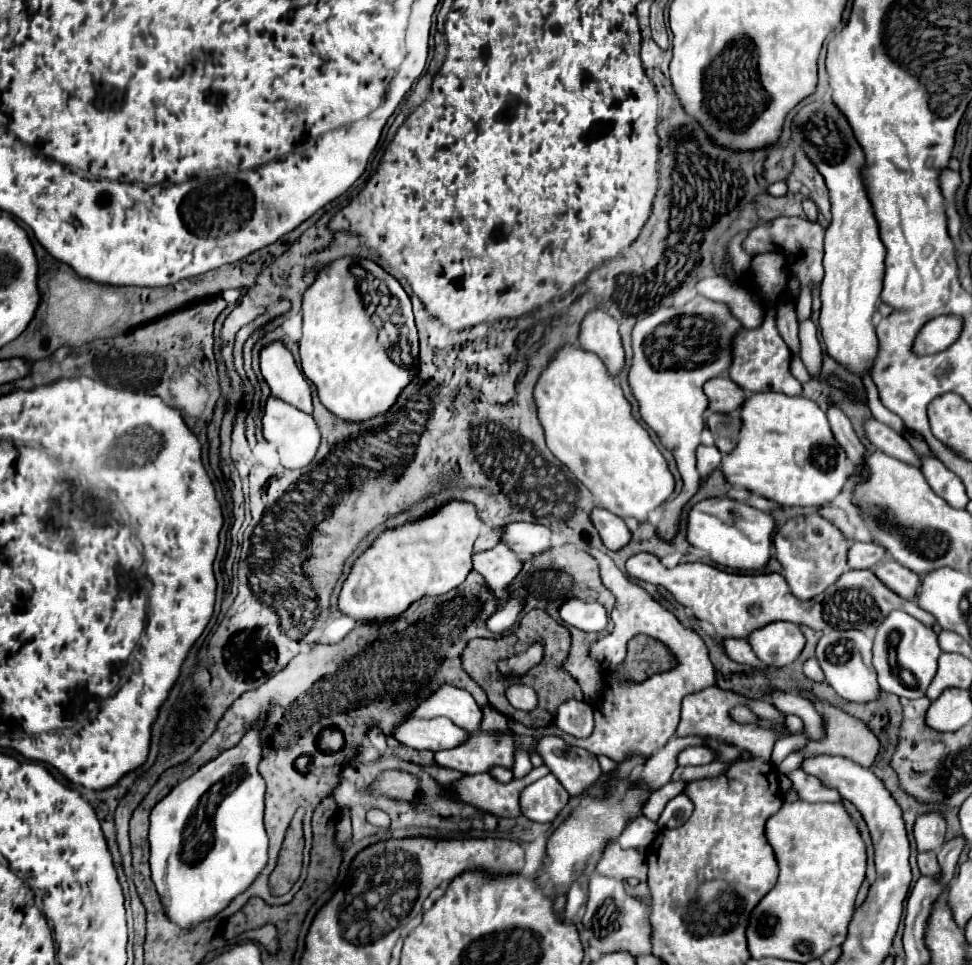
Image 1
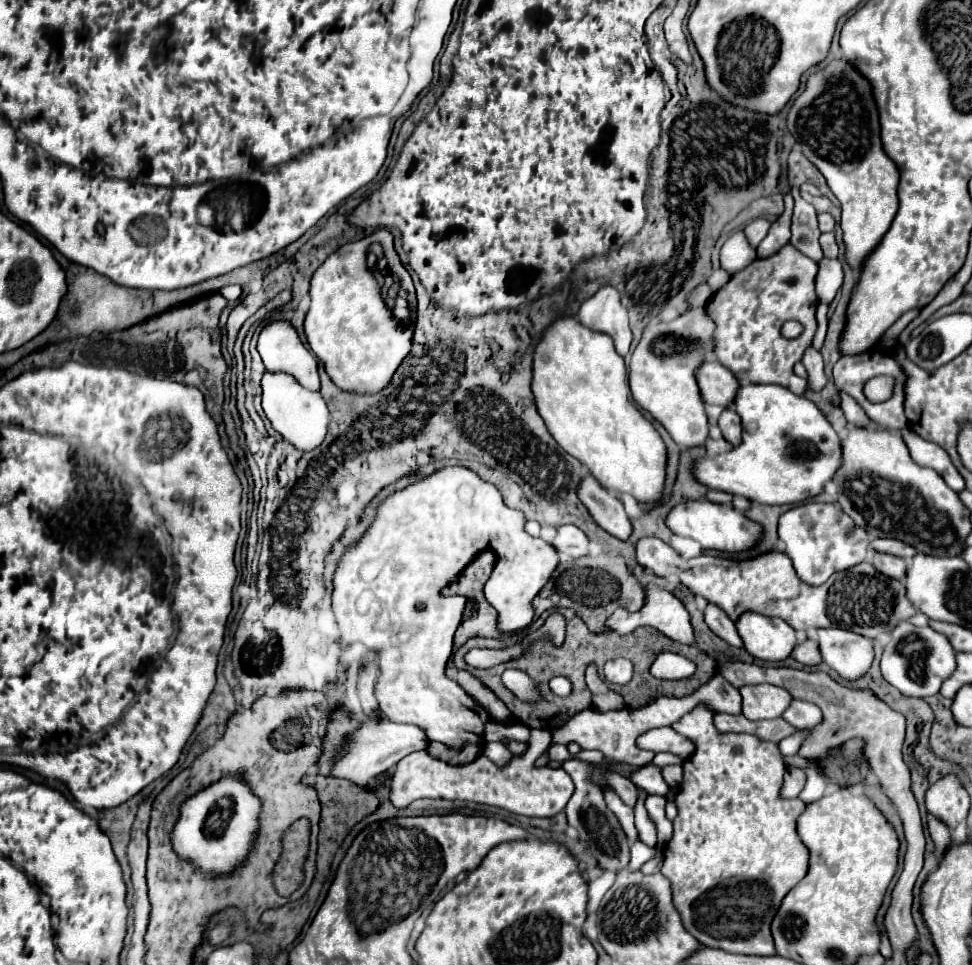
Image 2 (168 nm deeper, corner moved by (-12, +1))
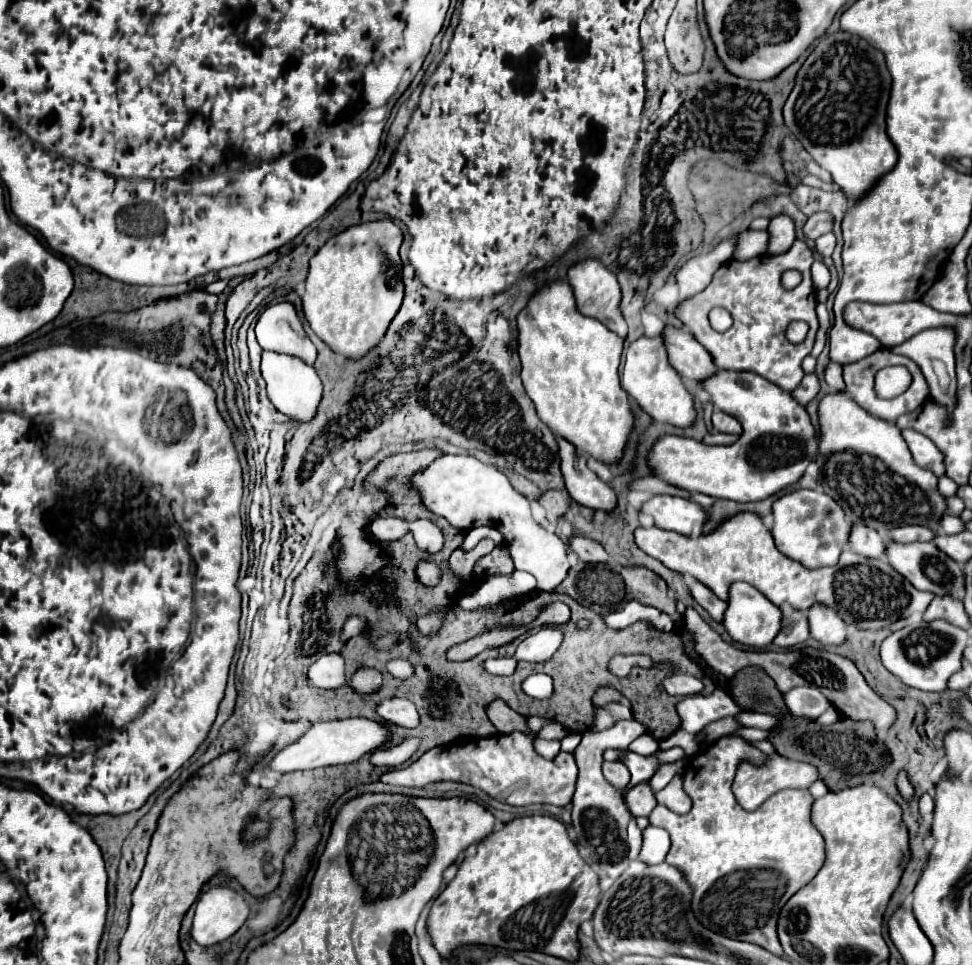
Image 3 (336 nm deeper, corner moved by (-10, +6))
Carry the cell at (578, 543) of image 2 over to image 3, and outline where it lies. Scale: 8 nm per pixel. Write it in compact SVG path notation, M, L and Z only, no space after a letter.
M572 538L570 548L580 556L580 560L596 565L596 562L608 562L608 554L601 544L586 538Z

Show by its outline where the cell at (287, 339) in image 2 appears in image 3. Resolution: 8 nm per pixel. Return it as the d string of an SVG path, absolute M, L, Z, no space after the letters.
M292 302L268 306L256 324L256 336L264 350L290 354L308 364L314 364L316 360L316 346L304 332L302 320Z

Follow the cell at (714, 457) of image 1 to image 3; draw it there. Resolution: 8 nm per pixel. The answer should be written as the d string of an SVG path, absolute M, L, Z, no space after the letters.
M708 434L702 442L704 444L734 444L738 440L738 436L732 434Z

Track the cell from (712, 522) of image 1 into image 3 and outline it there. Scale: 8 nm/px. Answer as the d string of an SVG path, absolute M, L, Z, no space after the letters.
M652 496L640 508L642 514L654 518L654 526L662 530L674 530L684 536L692 536L704 524L704 508L678 496Z

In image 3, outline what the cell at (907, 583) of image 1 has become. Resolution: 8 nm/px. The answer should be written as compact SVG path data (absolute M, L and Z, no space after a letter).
M852 524L852 528L850 528L850 548L856 554L868 556L868 558L882 558L886 544L884 544L884 538L876 530L862 526L862 524Z

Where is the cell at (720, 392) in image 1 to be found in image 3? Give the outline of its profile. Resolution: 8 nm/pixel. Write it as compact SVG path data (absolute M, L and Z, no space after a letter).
M666 326L662 338L668 352L668 362L678 374L700 382L716 372L712 356L694 340L692 334L674 326Z

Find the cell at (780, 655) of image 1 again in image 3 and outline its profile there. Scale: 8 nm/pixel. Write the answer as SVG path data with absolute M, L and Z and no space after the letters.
M734 582L728 590L728 608L726 608L722 624L736 642L754 646L754 648L764 648L772 644L772 640L780 632L782 612L778 606L768 602L768 598L762 592L758 592L754 586L750 586L748 582Z

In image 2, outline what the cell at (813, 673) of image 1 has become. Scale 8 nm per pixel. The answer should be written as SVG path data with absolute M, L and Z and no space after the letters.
M806 639L806 641L800 641L792 653L794 659L798 659L800 663L804 665L820 665L822 663L822 657L820 657L820 649L818 649L818 643L814 639Z

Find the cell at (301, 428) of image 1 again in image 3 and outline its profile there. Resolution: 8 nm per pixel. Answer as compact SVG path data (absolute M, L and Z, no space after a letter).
M266 350L262 354L262 376L266 380L268 388L268 398L288 418L294 420L310 420L320 404L322 398L322 382L314 370L314 366L306 366L300 358L294 358L290 354L274 354Z

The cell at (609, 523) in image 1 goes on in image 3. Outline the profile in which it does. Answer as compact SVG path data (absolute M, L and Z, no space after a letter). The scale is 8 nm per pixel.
M558 436L556 442L560 454L560 470L572 500L594 510L614 510L616 506L614 490L586 466L586 458L582 458L570 442Z

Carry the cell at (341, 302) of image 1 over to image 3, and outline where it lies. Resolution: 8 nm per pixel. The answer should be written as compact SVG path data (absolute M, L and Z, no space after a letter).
M374 220L346 228L338 236L332 236L310 260L310 274L306 278L306 292L302 296L302 310L312 330L340 356L340 358L362 358L372 350L388 330L396 316L402 298L402 262L398 256L402 244L402 230L390 220Z

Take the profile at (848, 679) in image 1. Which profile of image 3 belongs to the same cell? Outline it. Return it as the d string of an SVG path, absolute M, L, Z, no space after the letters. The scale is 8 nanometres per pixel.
M816 604L808 610L808 624L810 624L810 636L816 638L822 644L842 644L846 640L846 624L844 620L830 610L830 606Z

